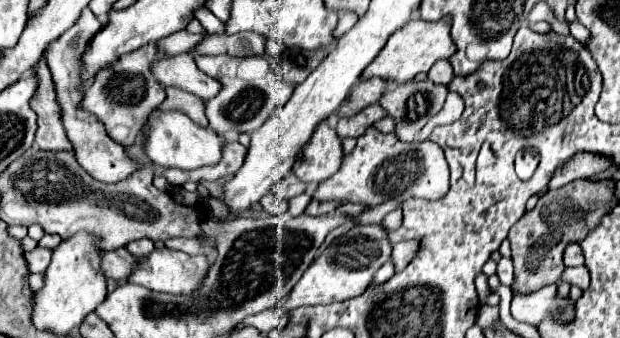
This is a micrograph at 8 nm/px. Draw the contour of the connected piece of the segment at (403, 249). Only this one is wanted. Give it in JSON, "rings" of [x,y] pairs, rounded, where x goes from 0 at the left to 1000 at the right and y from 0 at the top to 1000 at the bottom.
{"rings":[[[671,713],[639,719],[632,731],[632,778],[635,778],[639,808],[648,802],[661,778],[661,766],[668,766],[668,754],[671,754]]]}

